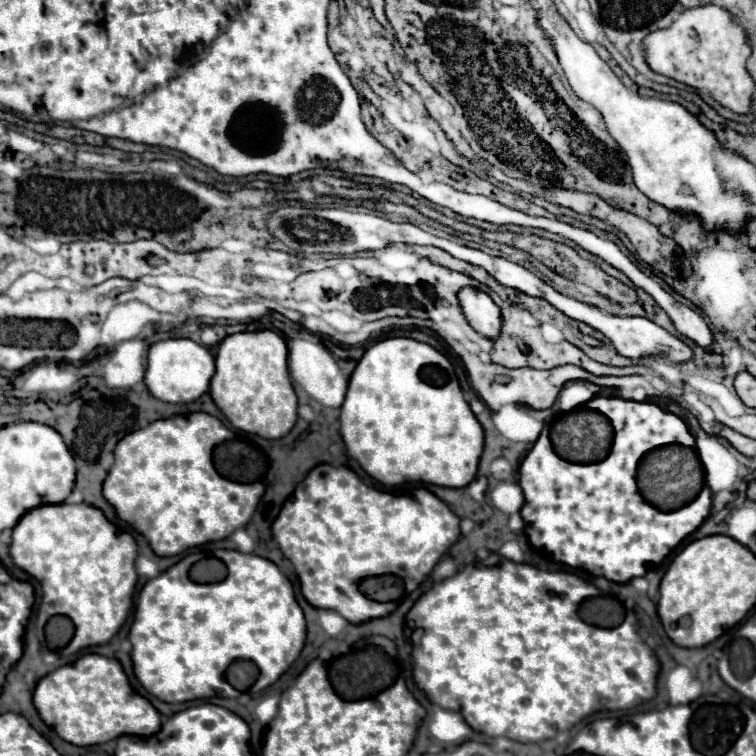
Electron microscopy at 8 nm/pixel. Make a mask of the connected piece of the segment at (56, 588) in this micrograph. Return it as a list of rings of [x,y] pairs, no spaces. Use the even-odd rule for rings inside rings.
[[[44,504],[22,516],[12,532],[10,554],[24,572],[34,576],[44,590],[44,602],[52,608],[40,608],[38,620],[46,620],[54,614],[66,614],[76,624],[72,642],[62,650],[66,656],[88,646],[106,644],[126,622],[134,604],[136,580],[136,558],[138,544],[132,534],[118,532],[118,528],[104,516],[102,510],[90,504]]]

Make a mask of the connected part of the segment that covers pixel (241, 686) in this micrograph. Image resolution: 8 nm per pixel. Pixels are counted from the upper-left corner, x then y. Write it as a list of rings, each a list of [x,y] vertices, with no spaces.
[[[216,550],[216,556],[228,566],[228,576],[220,584],[192,584],[192,580],[188,580],[188,564],[192,564],[192,560],[184,558],[160,576],[148,580],[138,596],[134,624],[128,636],[132,642],[134,672],[140,684],[164,702],[186,702],[214,696],[238,698],[240,692],[246,692],[254,682],[252,692],[260,692],[274,684],[304,648],[306,618],[294,598],[292,582],[280,572],[280,568],[262,556],[238,550]]]

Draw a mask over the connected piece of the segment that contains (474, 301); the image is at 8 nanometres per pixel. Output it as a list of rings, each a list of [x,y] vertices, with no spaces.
[[[464,286],[458,292],[458,302],[468,324],[476,332],[480,332],[486,338],[496,338],[500,334],[500,326],[502,326],[500,308],[486,292],[472,286]]]

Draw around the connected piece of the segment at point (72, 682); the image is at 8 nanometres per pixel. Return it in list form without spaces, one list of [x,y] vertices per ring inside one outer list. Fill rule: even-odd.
[[[84,654],[74,664],[60,666],[44,676],[34,690],[34,706],[58,736],[76,746],[102,744],[122,734],[152,736],[160,730],[160,712],[148,698],[134,692],[116,658],[100,654]]]

